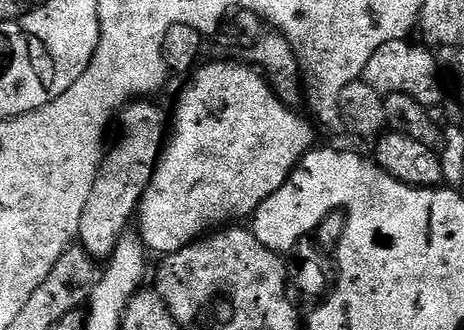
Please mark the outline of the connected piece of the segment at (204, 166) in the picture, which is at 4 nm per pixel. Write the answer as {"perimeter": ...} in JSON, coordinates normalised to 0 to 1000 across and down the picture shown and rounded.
{"perimeter":[[[528,188],[530,194],[444,191],[420,206],[418,224],[412,230],[412,236],[416,233],[414,264],[401,267],[390,282],[388,303],[379,312],[379,412],[373,421],[369,412],[356,430],[345,461],[345,488],[336,497],[334,518],[328,521],[328,545],[297,630],[302,724],[323,758],[338,761],[338,776],[345,779],[373,773],[384,755],[407,748],[412,736],[450,709],[459,694],[474,694],[485,682],[500,682],[511,670],[526,670],[550,652],[552,636],[565,621],[565,609],[573,609],[573,597],[582,597],[582,585],[608,573],[608,561],[625,536],[625,524],[638,515],[638,506],[644,500],[649,476],[662,458],[675,455],[685,433],[685,424],[681,424],[683,388],[670,370],[664,376],[642,339],[627,336],[621,327],[627,321],[588,276],[584,252],[550,200],[537,197],[532,188]]]}

